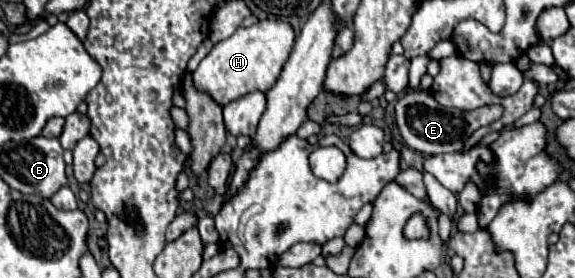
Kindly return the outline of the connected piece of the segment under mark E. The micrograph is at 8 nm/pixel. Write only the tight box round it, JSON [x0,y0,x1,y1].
[396,91,502,155]

